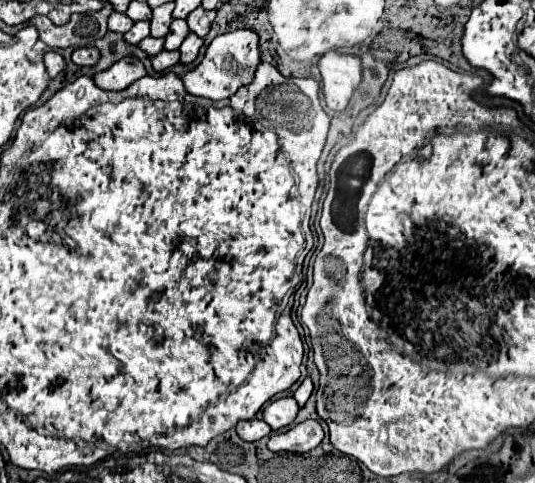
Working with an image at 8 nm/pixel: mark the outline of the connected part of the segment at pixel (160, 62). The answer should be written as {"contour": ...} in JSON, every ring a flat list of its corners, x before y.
{"contour":[[174,49,174,51,162,51,162,53,158,53,158,55,154,55,152,57,152,67,156,69,156,71,166,71,168,67,172,67,172,65,176,65,180,61,180,53,178,53,178,49]]}

